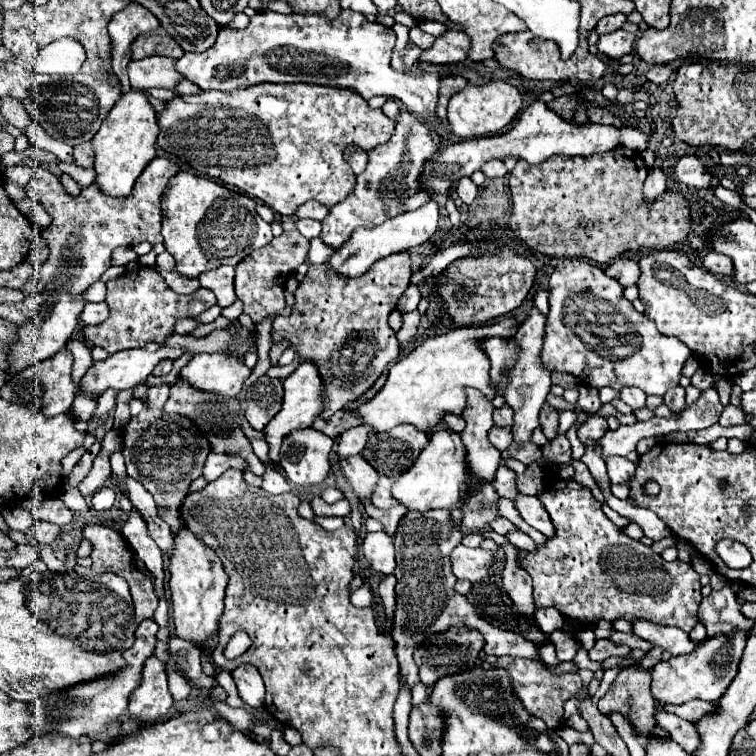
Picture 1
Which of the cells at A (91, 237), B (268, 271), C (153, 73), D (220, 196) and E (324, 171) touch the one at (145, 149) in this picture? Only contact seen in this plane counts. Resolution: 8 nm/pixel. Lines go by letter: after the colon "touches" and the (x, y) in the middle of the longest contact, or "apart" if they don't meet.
A: touches (131, 189)
B: apart
C: touches (137, 89)
D: apart
E: touches (158, 128)

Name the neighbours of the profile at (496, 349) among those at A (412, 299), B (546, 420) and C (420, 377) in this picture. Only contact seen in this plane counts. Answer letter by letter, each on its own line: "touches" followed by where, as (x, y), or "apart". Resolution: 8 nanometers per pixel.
A: apart
B: apart
C: touches (489, 359)

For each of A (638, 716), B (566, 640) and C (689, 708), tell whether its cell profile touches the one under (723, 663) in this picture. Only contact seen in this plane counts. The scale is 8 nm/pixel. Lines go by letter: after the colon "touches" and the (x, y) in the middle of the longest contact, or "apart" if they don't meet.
A: touches (650, 691)
B: apart
C: touches (690, 700)

